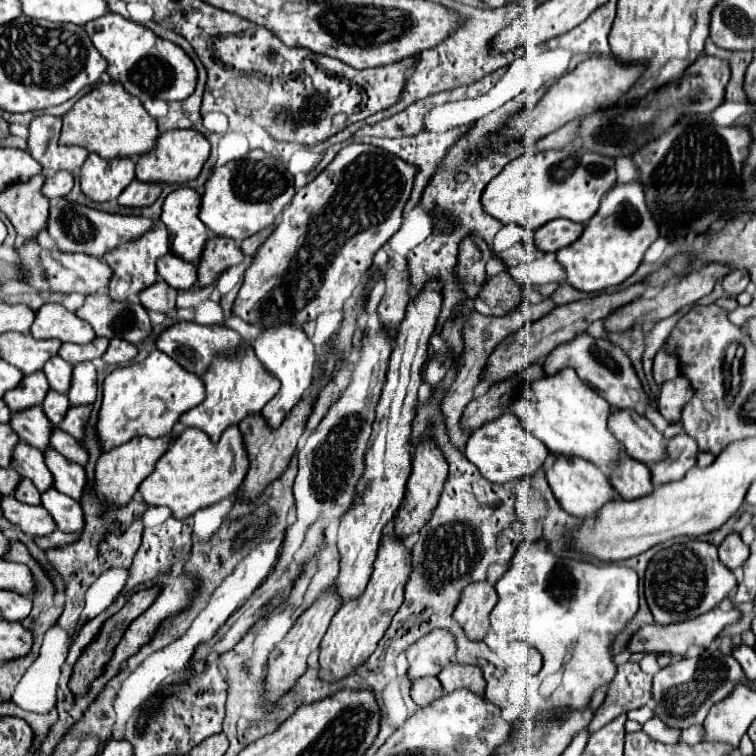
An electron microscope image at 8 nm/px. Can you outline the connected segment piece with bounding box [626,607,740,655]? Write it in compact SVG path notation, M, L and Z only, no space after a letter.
M716 607L716 609L712 609L710 613L704 613L702 617L696 617L694 621L682 621L682 623L678 623L678 625L658 625L658 623L644 625L642 629L638 629L638 631L630 637L626 649L632 651L632 653L644 651L644 653L678 653L678 655L682 655L682 653L686 653L688 647L694 645L694 643L696 643L696 645L702 645L702 647L708 647L708 645L716 639L716 635L718 635L726 625L738 621L738 617L740 617L740 613L738 613L736 609L722 611L720 607Z

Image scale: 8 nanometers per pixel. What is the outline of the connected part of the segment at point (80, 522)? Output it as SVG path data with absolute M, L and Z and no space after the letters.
M48 489L42 493L42 507L48 509L52 519L56 521L56 527L64 533L80 533L84 527L84 513L78 501L72 497L66 497L64 493L56 489Z

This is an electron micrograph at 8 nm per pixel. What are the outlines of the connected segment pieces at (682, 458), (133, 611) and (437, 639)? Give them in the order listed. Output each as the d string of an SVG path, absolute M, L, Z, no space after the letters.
M676 435L674 439L670 439L666 445L666 451L670 451L670 457L666 457L666 461L662 461L662 465L652 465L652 469L650 469L654 485L678 481L686 475L688 469L692 469L696 465L698 445L688 435Z
M154 585L154 587L150 587L150 589L142 589L142 591L134 593L134 595L128 599L128 603L126 603L116 615L112 615L112 617L104 623L104 627L102 627L100 635L96 637L96 641L94 641L94 643L84 651L84 655L78 659L78 665L74 665L74 673L72 673L70 683L68 683L68 687L70 687L70 691L72 691L74 695L86 695L86 693L90 691L92 681L104 673L104 667L106 667L108 661L112 659L114 649L116 649L118 641L122 639L124 631L128 629L128 625L154 603L154 599L158 597L158 593L160 593L160 585Z
M436 629L426 637L418 639L406 651L408 679L416 681L422 677L436 677L442 667L450 663L454 651L454 637L444 629Z

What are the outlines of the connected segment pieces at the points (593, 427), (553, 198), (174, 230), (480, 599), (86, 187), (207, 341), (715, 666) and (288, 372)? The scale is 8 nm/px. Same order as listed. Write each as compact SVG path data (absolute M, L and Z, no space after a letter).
M562 369L562 373L546 375L542 381L534 381L534 385L524 385L522 393L514 397L514 405L510 405L510 413L514 413L522 421L522 427L540 439L550 453L582 457L606 471L624 455L622 445L608 431L610 411L610 405L594 393L594 389L578 381L574 369Z
M548 151L532 157L522 155L486 185L482 193L484 213L502 221L516 223L528 231L536 231L544 223L566 217L586 223L600 207L600 199L616 183L614 159L590 151Z
M190 187L174 189L162 205L160 221L168 229L170 251L178 257L196 263L208 239L208 229L198 219L200 195Z
M488 581L468 585L462 591L462 599L454 611L454 619L464 629L470 641L482 641L490 631L488 615L494 609L498 597L494 585Z
M90 153L82 165L80 183L82 193L96 201L116 201L122 189L134 179L134 161L128 157L102 159L96 153Z
M188 321L174 323L172 327L164 329L156 339L156 349L172 357L186 371L192 371L200 377L206 373L206 369L210 367L210 361L216 355L234 355L236 351L240 351L240 345L242 345L242 337L224 325L198 325Z
M720 651L702 653L700 657L688 657L674 665L660 669L654 675L654 701L656 701L656 717L676 729L686 729L690 725L702 725L708 709L728 697L736 683L746 683L744 673L738 661L732 655L724 655Z
M280 325L274 329L260 329L260 331L262 333L252 343L252 347L258 359L262 361L262 365L280 381L278 393L266 403L266 407L262 409L262 415L268 419L272 427L278 427L286 419L286 415L292 411L292 407L302 399L304 391L312 385L312 369L316 363L316 353L314 353L312 341L300 327Z

